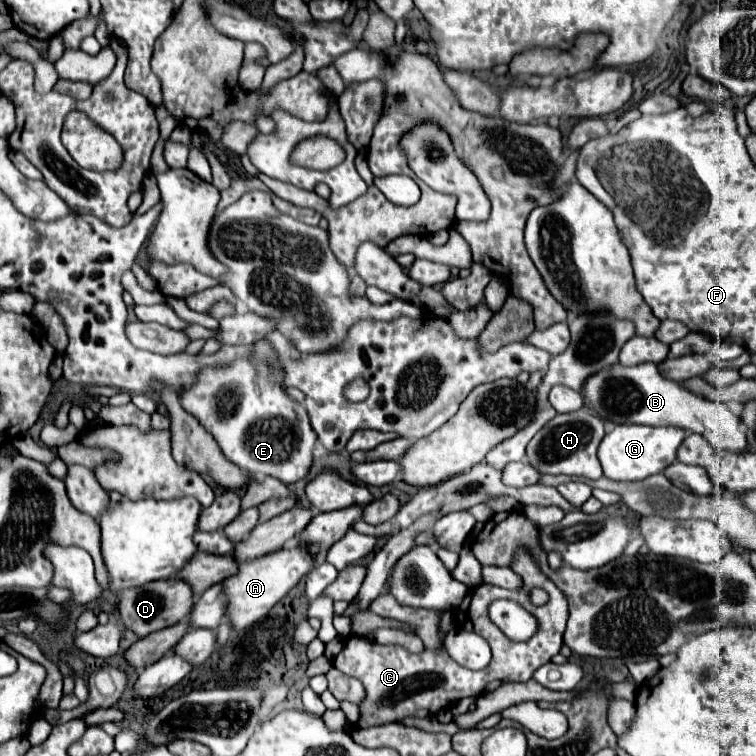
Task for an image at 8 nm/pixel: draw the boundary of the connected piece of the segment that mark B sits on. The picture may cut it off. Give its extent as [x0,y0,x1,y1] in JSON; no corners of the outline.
[583,362,747,450]

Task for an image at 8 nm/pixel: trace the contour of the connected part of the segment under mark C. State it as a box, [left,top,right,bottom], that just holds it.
[333,546,569,728]

